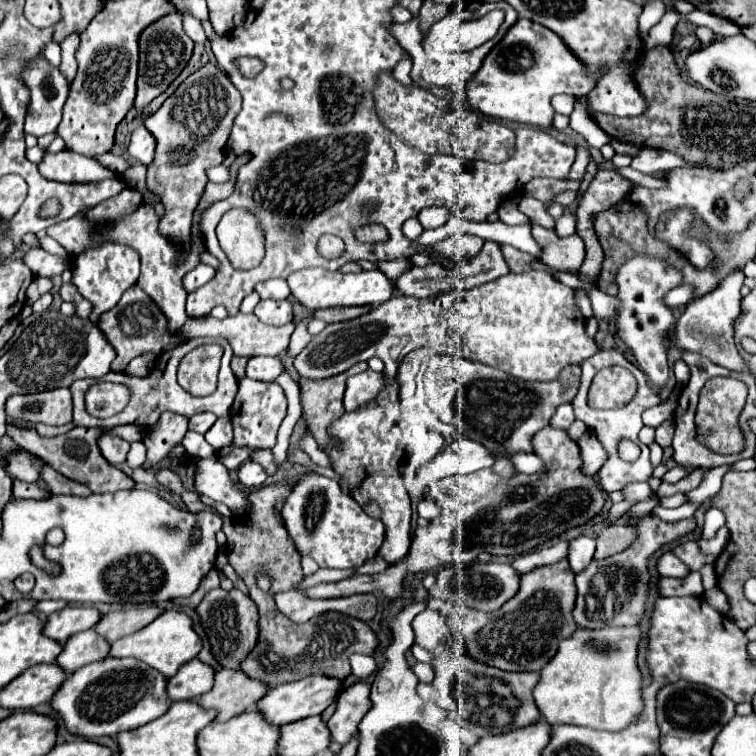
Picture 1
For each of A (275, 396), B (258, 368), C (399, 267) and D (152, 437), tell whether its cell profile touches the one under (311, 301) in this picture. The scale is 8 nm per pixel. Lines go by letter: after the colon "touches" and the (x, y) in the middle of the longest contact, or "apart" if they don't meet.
A: apart
B: apart
C: touches (385, 275)
D: apart

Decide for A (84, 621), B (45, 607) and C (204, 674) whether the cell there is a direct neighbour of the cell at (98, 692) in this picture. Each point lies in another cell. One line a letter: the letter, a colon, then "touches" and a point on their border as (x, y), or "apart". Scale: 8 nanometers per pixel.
A: apart
B: apart
C: touches (166, 692)

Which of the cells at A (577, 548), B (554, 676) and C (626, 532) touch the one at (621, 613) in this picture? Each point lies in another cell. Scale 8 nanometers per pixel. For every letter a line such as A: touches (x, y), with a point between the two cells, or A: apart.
A: touches (585, 569)
B: touches (626, 625)
C: touches (622, 550)

